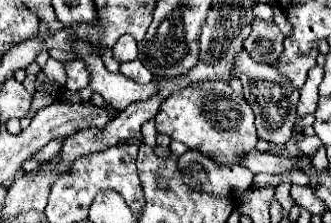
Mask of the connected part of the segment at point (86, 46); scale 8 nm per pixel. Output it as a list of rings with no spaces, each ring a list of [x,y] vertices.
[[[72,42],[72,52],[76,56],[80,56],[88,66],[88,72],[90,72],[88,86],[94,92],[100,92],[102,98],[106,100],[106,104],[114,106],[116,110],[124,110],[128,104],[146,100],[158,92],[158,82],[160,82],[158,76],[150,84],[140,86],[122,74],[108,72],[106,66],[102,64],[102,60],[98,58],[96,46],[92,46],[90,42]]]

